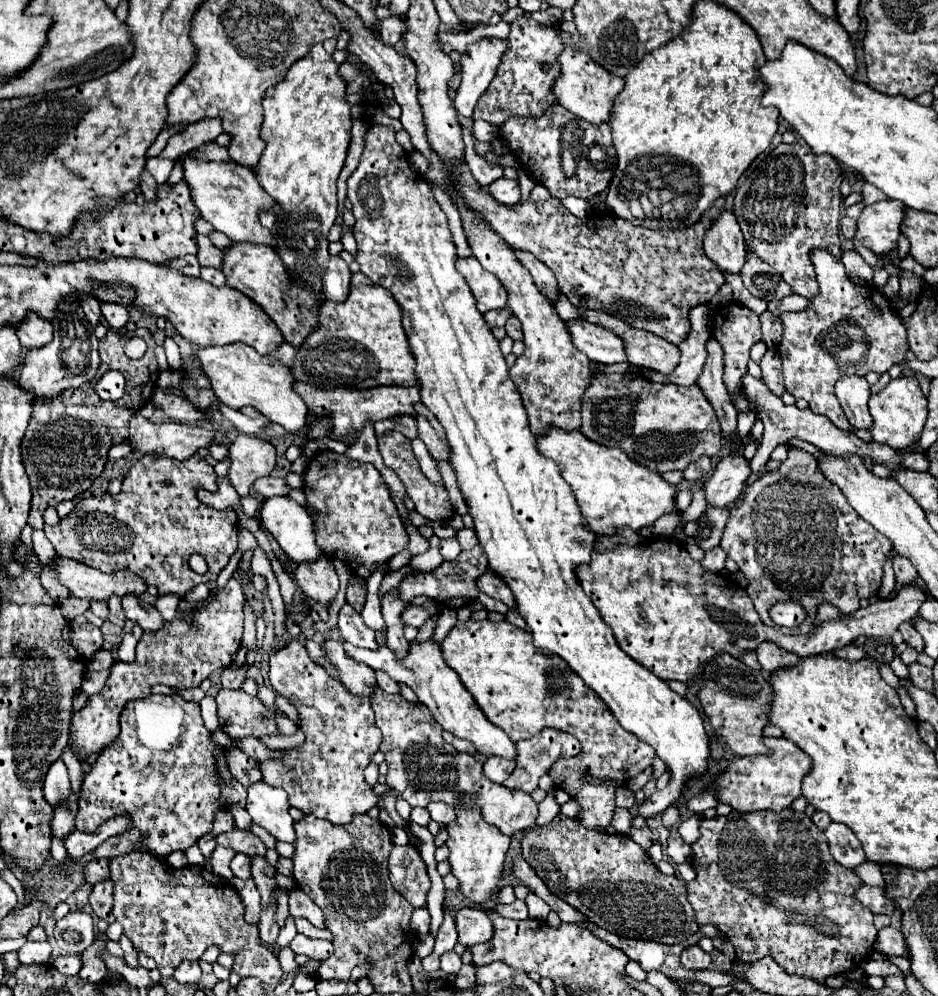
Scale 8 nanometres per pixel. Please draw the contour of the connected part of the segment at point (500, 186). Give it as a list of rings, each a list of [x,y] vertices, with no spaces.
[[[500,178],[488,186],[488,192],[492,194],[494,200],[498,200],[500,204],[506,204],[506,206],[514,206],[520,200],[520,186],[516,180]]]

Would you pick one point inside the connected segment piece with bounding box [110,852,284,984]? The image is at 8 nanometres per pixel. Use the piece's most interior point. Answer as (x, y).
(171, 915)

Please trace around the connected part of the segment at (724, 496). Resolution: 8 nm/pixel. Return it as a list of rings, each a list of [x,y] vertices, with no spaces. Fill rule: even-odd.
[[[740,454],[724,456],[718,462],[712,476],[702,486],[708,506],[714,506],[714,508],[730,506],[738,498],[748,476],[750,476],[750,468],[744,456]]]

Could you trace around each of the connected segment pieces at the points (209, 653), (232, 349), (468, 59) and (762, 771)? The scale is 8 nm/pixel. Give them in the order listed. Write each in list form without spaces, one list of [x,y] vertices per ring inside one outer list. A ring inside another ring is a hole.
[[[230,578],[222,590],[210,592],[206,606],[188,612],[178,612],[176,618],[172,622],[164,622],[160,630],[144,632],[142,640],[136,646],[136,660],[116,660],[110,668],[110,676],[106,680],[104,690],[100,694],[90,696],[86,706],[74,712],[70,728],[72,750],[86,752],[86,756],[94,760],[98,752],[118,736],[118,718],[126,702],[150,696],[152,686],[166,684],[174,688],[196,688],[212,672],[230,668],[232,656],[238,652],[242,642],[242,606],[242,586],[236,578]]]
[[[234,342],[226,346],[208,346],[198,348],[196,360],[200,362],[206,378],[212,384],[216,398],[230,408],[252,406],[260,410],[268,420],[282,424],[288,432],[298,432],[306,424],[306,404],[292,390],[294,378],[290,376],[290,368],[274,362],[268,356],[254,352],[254,348]]]
[[[484,38],[478,44],[472,44],[462,56],[462,84],[454,98],[454,108],[458,114],[472,114],[478,98],[492,82],[504,50],[506,40]]]
[[[762,738],[762,742],[770,750],[768,756],[730,756],[726,768],[720,770],[708,786],[722,804],[732,806],[736,812],[780,812],[802,794],[800,784],[802,776],[810,770],[810,758],[786,738]]]

